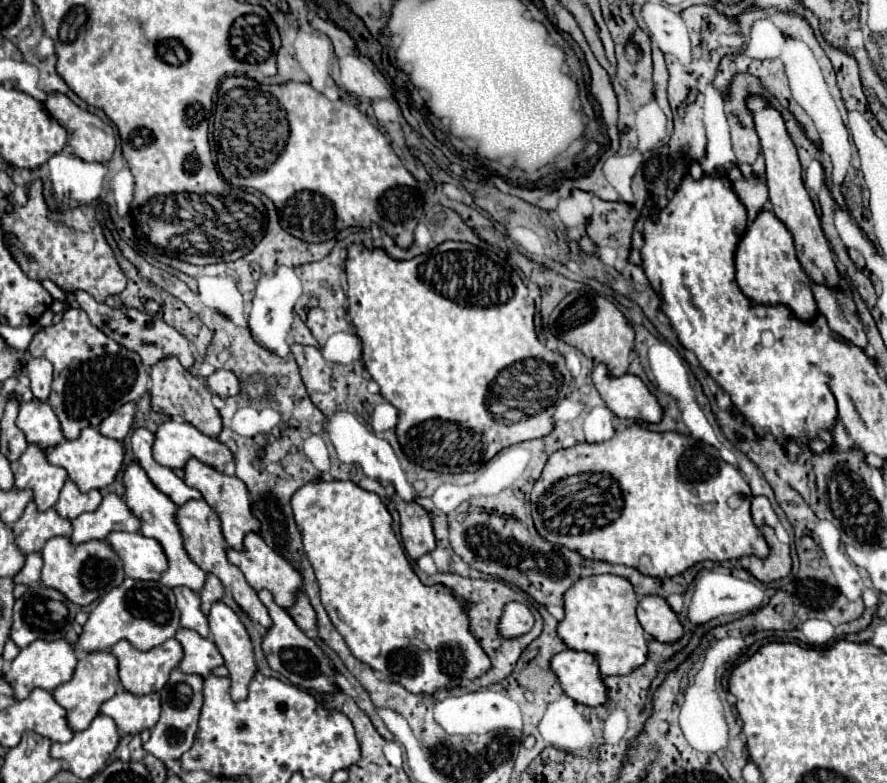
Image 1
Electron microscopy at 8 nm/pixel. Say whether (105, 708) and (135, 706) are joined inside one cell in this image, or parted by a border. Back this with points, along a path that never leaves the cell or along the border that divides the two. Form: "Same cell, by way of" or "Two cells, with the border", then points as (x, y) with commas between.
Same cell, by way of (130, 711)

